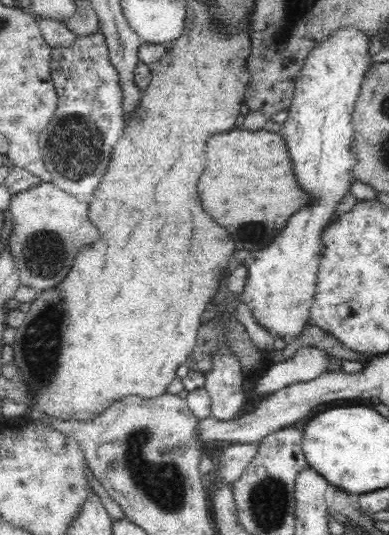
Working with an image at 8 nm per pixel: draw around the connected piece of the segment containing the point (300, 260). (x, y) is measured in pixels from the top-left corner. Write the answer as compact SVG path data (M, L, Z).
M343 26L334 29L330 36L319 43L311 53L307 55L307 61L300 69L296 79L294 94L288 109L288 118L281 125L279 133L283 135L291 161L295 165L295 177L299 179L299 185L313 193L313 203L309 205L311 211L295 213L295 217L289 219L287 229L269 246L257 250L253 263L248 268L247 281L241 295L253 317L263 327L282 337L286 343L298 336L302 329L310 322L310 309L316 292L318 265L320 262L320 237L325 225L336 218L335 207L350 192L351 183L349 176L353 174L353 167L357 163L356 155L351 148L354 129L351 123L351 112L356 99L359 97L365 73L372 64L372 56L369 54L369 36L353 26Z

